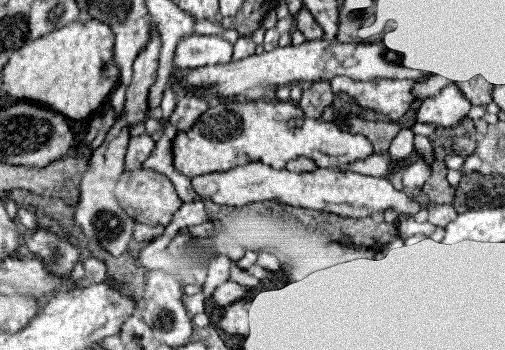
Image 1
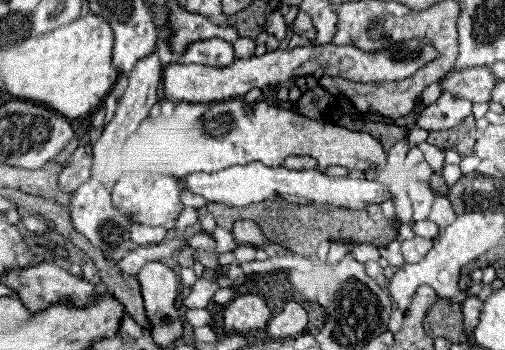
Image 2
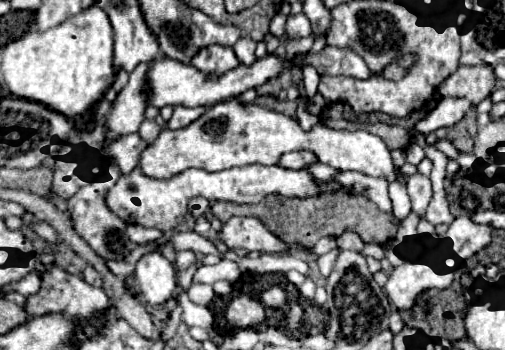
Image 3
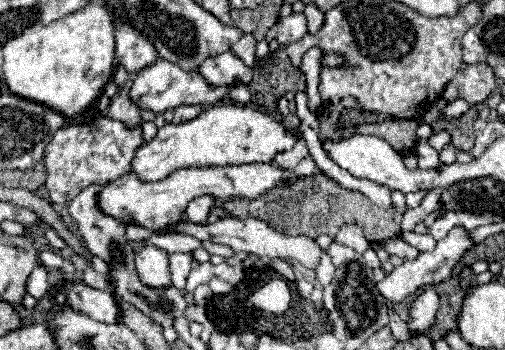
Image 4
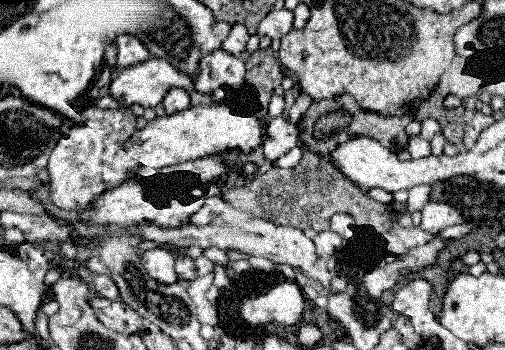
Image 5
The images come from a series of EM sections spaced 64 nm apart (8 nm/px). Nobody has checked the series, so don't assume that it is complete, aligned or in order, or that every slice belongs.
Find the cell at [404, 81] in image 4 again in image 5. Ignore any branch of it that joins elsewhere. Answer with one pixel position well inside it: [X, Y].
[390, 54]

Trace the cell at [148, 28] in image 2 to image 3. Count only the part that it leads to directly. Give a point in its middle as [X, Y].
[134, 45]

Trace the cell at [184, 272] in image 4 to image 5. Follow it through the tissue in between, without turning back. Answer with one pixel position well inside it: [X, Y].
[185, 266]

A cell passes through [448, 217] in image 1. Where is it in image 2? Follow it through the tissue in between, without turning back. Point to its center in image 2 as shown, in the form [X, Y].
[442, 213]

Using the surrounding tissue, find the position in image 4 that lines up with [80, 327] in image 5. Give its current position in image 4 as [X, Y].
[71, 321]

